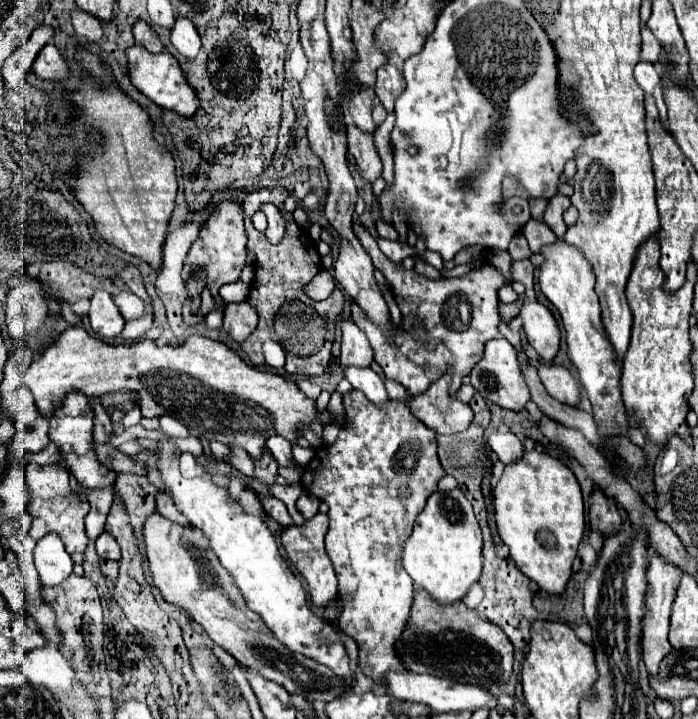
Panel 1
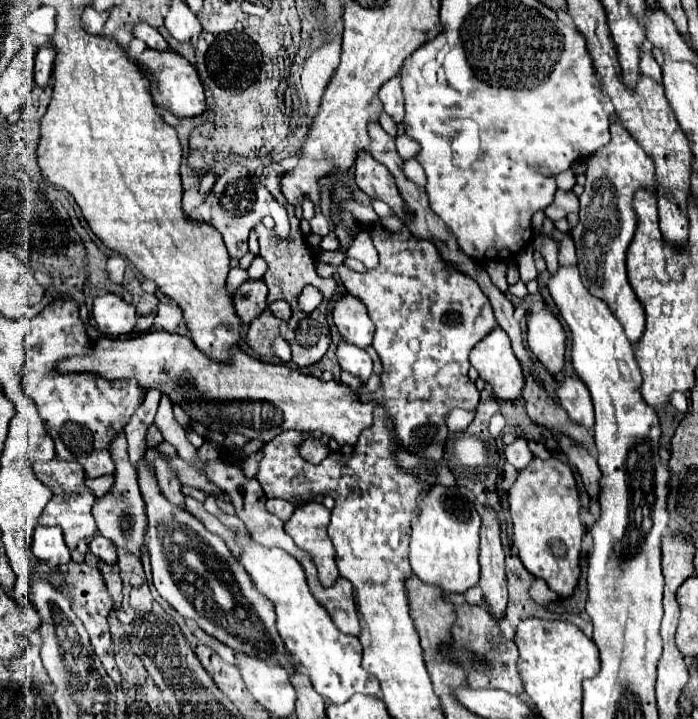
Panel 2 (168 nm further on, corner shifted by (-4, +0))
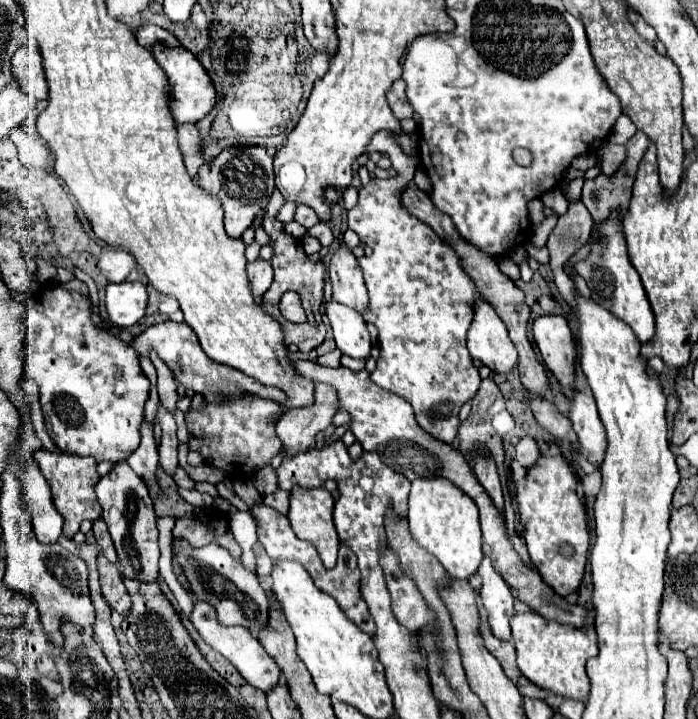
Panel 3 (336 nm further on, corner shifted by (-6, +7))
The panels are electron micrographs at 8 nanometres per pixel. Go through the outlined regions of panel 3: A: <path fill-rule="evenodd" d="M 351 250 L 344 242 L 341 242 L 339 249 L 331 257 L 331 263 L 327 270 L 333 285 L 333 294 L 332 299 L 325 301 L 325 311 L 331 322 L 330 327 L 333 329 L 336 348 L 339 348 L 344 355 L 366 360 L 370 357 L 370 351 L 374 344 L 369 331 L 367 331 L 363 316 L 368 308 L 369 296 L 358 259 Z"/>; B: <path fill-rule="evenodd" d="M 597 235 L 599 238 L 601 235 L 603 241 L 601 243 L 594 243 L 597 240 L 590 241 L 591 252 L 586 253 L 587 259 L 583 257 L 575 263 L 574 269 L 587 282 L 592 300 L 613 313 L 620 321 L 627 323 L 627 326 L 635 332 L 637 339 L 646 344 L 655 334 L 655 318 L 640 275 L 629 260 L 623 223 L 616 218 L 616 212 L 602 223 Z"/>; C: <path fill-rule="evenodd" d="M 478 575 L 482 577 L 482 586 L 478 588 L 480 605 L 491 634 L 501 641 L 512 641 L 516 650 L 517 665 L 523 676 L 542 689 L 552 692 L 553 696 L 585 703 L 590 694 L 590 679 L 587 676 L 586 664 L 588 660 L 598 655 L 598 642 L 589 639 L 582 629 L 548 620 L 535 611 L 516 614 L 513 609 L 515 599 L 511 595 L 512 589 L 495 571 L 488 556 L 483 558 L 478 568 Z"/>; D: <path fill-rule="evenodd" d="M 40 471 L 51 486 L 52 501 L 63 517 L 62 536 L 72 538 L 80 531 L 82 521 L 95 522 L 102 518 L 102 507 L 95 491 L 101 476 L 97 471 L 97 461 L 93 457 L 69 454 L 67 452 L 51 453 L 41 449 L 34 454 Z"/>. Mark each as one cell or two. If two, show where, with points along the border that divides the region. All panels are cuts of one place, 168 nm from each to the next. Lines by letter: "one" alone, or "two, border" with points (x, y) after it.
A: two, border (332, 298), (343, 304), (350, 305), (362, 315)
B: one
C: two, border (516, 614), (509, 621), (512, 640)
D: one

